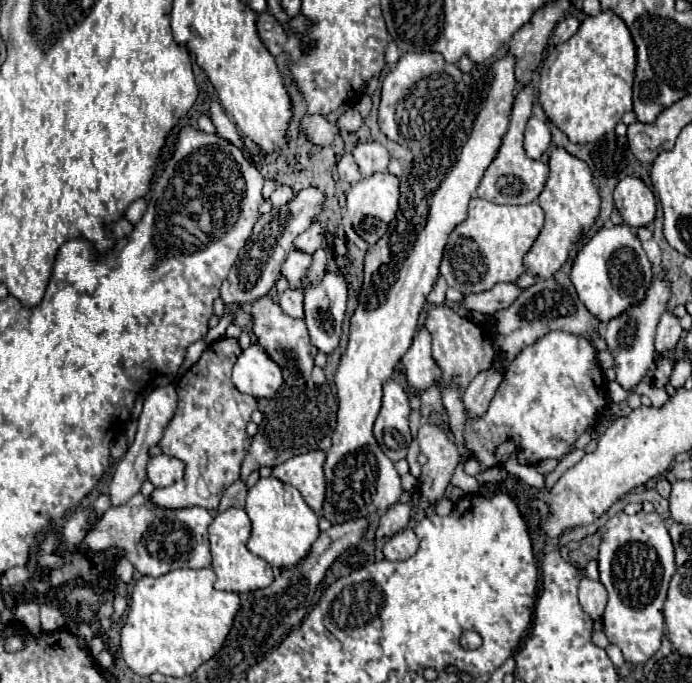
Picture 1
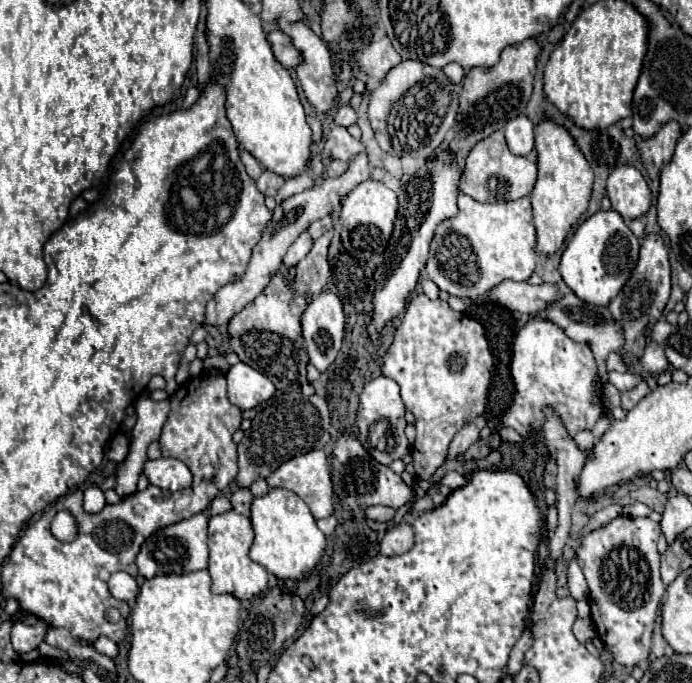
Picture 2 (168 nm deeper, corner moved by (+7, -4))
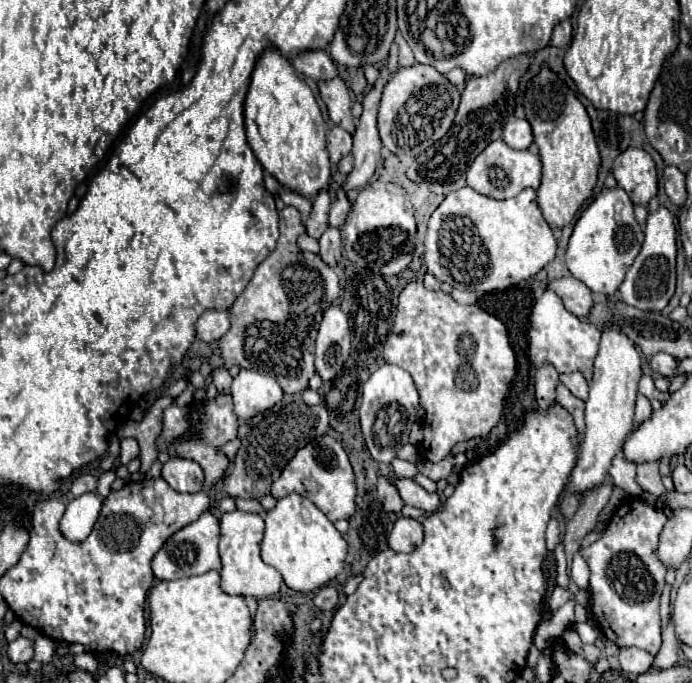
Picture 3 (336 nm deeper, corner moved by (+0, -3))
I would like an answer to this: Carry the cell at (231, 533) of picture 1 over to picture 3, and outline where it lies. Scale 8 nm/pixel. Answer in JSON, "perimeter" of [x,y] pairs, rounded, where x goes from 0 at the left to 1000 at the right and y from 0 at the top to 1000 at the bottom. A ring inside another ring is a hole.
{"perimeter":[[[334,748],[319,754],[319,792],[316,792],[316,813],[319,813],[319,862],[331,871],[348,874],[368,874],[383,877],[403,868],[406,842],[392,830],[383,827],[374,816],[374,798],[380,789],[380,757],[354,748]]]}

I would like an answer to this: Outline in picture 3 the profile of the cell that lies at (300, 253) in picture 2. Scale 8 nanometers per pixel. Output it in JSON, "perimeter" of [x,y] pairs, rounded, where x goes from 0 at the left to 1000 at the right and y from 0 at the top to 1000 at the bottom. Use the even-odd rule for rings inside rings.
{"perimeter":[[[464,280],[458,286],[458,291],[452,294],[452,306],[449,315],[441,327],[444,332],[444,344],[461,350],[467,344],[467,338],[473,335],[473,315],[475,315],[475,300],[478,300],[478,280]]]}

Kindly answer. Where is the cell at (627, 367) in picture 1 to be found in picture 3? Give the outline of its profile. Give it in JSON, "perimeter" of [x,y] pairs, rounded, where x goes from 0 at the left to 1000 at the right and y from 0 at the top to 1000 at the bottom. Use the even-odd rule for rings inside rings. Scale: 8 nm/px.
{"perimeter":[[[952,303],[947,312],[938,312],[932,329],[929,362],[906,397],[903,411],[895,420],[895,438],[903,447],[929,452],[929,455],[955,455],[975,429],[975,327],[970,312],[961,303]]]}

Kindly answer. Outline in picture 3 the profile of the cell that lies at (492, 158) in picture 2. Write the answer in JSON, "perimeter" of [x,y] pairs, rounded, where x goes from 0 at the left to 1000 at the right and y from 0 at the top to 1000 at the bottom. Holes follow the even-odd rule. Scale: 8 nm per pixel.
{"perimeter":[[[718,204],[689,227],[689,233],[681,239],[675,250],[675,271],[686,277],[695,286],[704,286],[710,291],[738,291],[747,283],[753,283],[762,274],[776,277],[782,265],[782,233],[773,230],[767,221],[744,221],[738,218],[727,204]]]}

